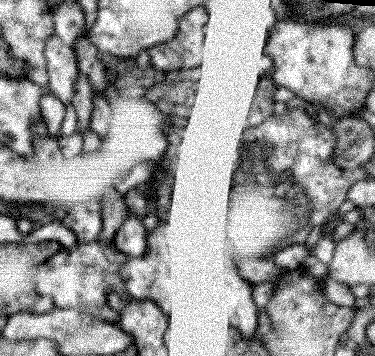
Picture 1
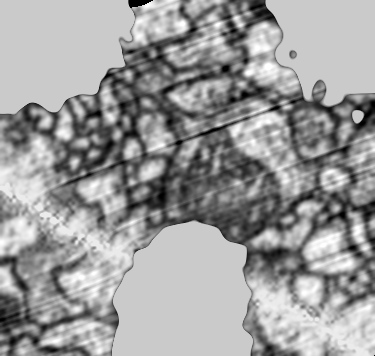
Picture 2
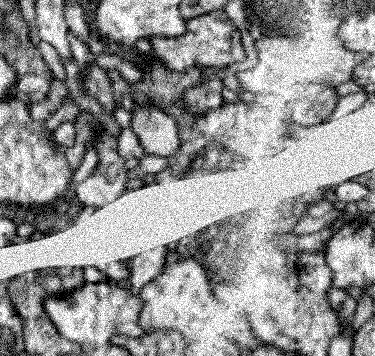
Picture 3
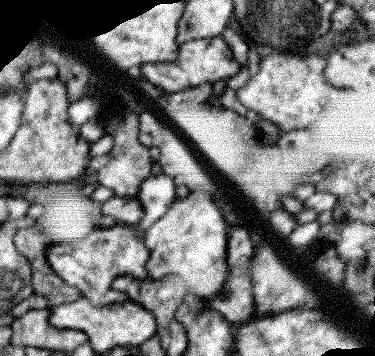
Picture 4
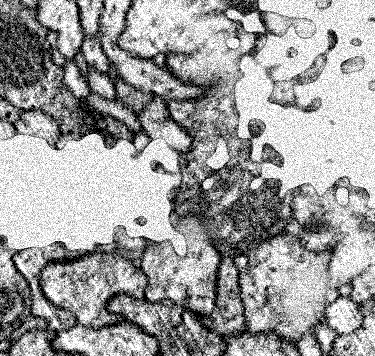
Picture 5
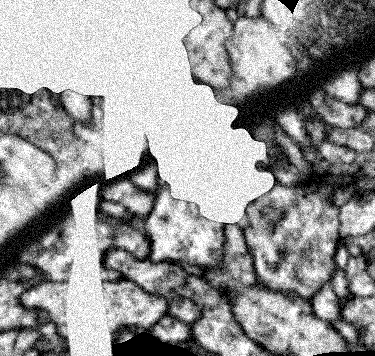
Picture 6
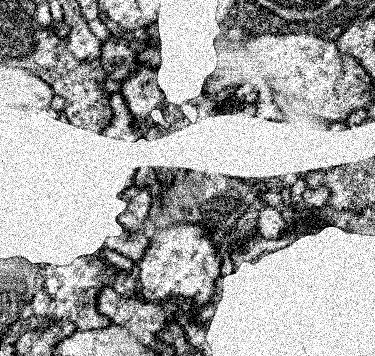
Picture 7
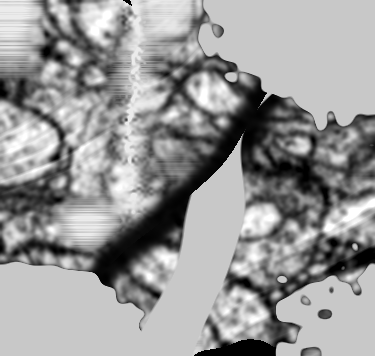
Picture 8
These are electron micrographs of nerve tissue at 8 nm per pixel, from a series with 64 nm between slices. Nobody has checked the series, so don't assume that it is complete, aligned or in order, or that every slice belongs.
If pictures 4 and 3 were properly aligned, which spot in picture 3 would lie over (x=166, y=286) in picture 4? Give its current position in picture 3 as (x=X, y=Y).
(x=162, y=336)

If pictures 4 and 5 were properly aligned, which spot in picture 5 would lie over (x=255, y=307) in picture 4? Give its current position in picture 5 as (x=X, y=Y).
(x=251, y=334)

